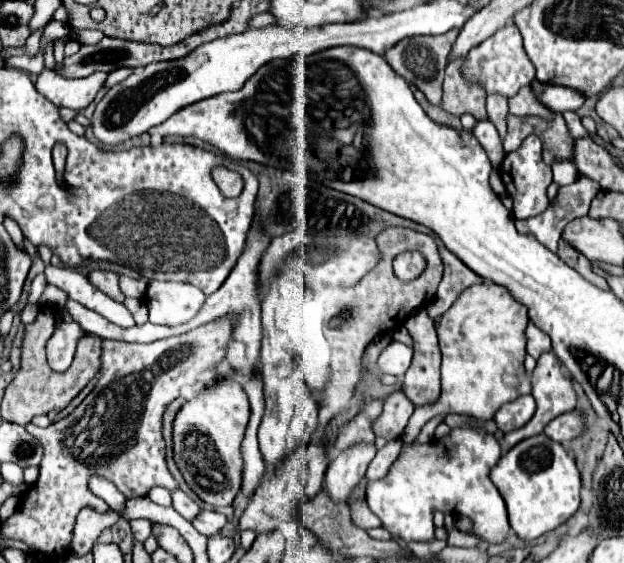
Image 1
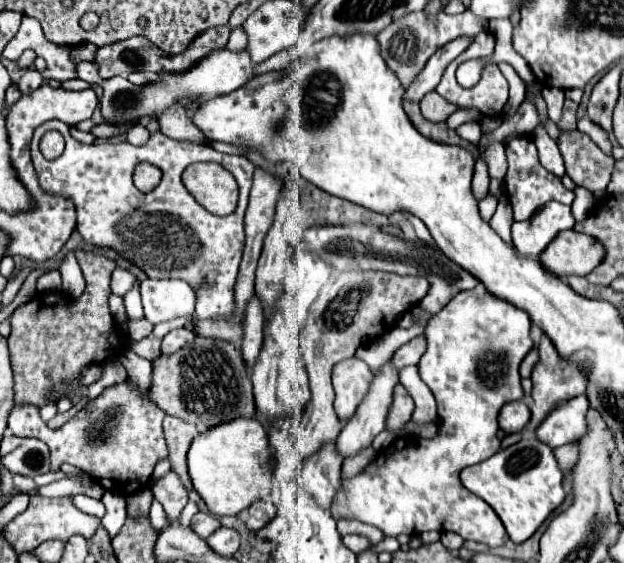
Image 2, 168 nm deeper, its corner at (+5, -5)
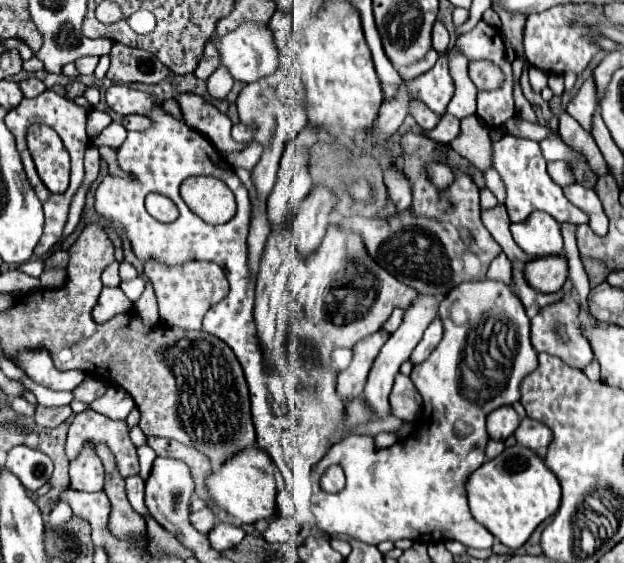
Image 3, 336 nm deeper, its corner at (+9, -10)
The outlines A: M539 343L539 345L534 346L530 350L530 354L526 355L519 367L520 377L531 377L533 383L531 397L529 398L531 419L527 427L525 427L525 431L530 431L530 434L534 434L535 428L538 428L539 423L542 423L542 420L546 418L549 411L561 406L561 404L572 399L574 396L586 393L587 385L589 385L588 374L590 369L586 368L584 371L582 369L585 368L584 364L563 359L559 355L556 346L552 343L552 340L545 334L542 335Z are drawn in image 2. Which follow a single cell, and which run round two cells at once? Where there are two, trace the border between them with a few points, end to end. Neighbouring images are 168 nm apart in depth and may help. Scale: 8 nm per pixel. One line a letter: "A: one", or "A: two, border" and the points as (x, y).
A: two, border (537, 346), (538, 361), (530, 373), (531, 376)

